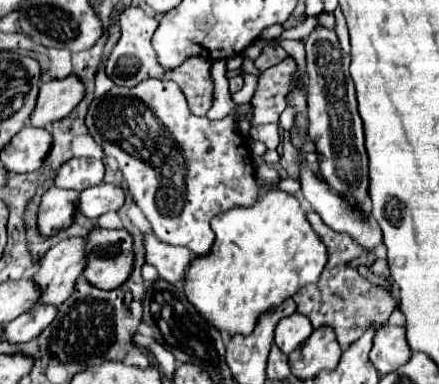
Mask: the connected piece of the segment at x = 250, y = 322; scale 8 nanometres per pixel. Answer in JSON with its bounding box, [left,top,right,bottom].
[184,156,326,334]

